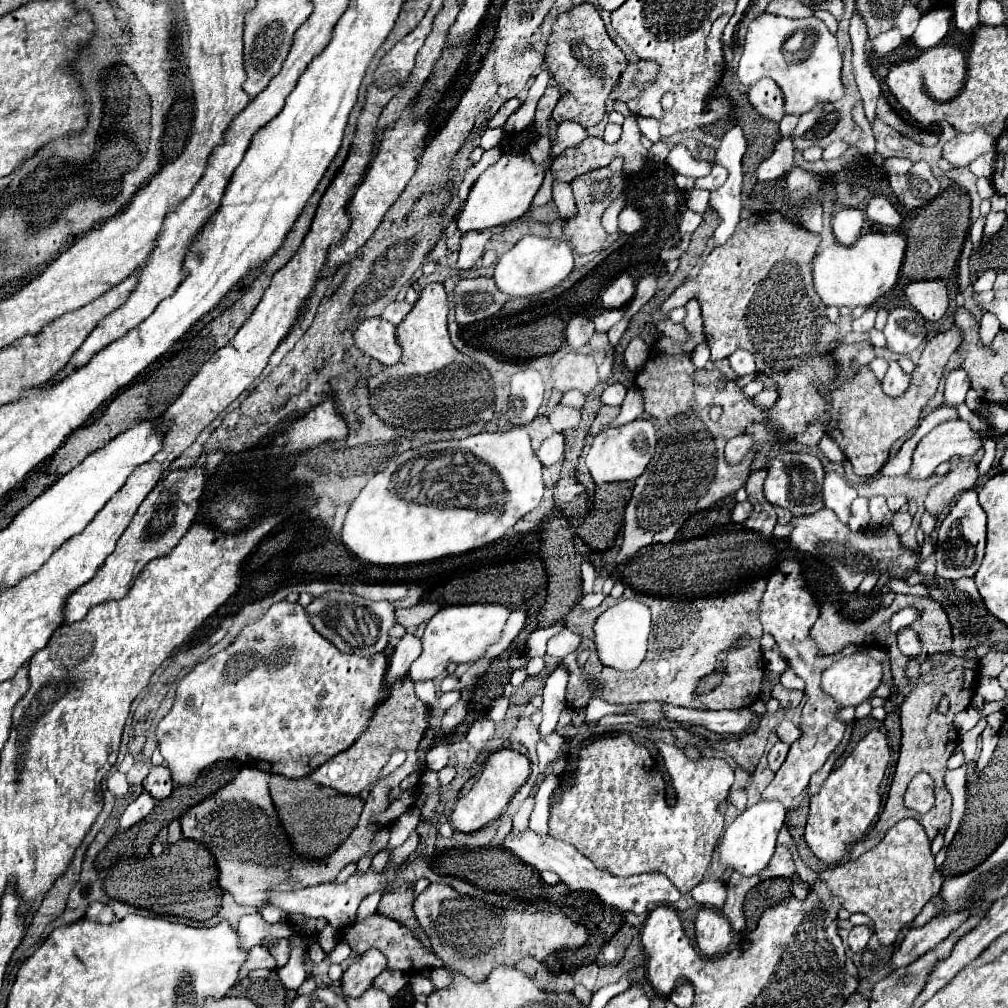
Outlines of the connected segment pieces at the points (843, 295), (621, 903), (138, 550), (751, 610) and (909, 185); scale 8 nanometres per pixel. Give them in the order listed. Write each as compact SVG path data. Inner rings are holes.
M870 232L860 236L854 246L832 244L814 258L814 288L826 306L868 308L896 286L902 258L904 250L900 232Z
M526 828L524 832L510 830L504 836L502 846L512 850L518 858L522 858L526 864L534 866L540 872L542 870L554 870L570 890L580 890L582 888L582 890L594 892L604 904L614 906L614 908L624 910L624 912L644 914L650 908L648 904L662 904L662 902L672 904L680 898L678 888L664 874L638 874L638 876L632 876L632 878L610 876L604 870L596 870L594 864L588 858L584 858L582 854L578 854L568 842L560 842L560 840L548 836L548 834L532 832L530 828Z
M194 464L188 470L186 468L170 470L154 486L154 490L146 496L146 500L138 508L134 520L130 522L130 526L120 536L120 540L116 544L116 550L106 558L106 562L98 570L98 574L90 582L86 582L84 586L80 586L68 598L66 608L64 608L64 622L66 624L72 624L76 620L82 620L82 616L92 606L102 604L102 602L108 602L108 600L124 598L126 592L130 590L134 578L142 572L142 568L150 560L168 554L178 544L178 540L186 534L186 530L190 528L192 520L196 518L198 502L200 502L204 484L206 484L206 470L204 470L204 466Z
M754 580L740 592L726 592L726 596L708 596L692 600L676 598L654 598L648 596L648 608L652 610L652 636L644 662L632 672L618 672L600 664L592 652L584 666L578 666L578 654L564 658L570 680L568 680L568 706L586 708L590 694L584 690L582 674L606 676L606 700L608 702L668 702L674 706L696 708L696 710L738 710L758 700L760 680L764 674L760 636L762 626L758 620L758 604L764 594L762 580ZM710 672L724 672L722 684L707 695L696 696L694 688Z
M916 162L908 174L892 174L890 186L896 198L910 210L926 206L940 192L940 182L926 162Z

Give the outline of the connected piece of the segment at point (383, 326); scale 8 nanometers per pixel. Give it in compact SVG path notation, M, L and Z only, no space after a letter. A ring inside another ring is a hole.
M382 318L364 320L356 332L356 344L368 352L368 356L386 366L398 364L402 358L402 348L396 340L396 326Z

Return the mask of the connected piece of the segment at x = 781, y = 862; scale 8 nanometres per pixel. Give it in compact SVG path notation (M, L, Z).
M776 846L776 852L774 852L774 856L772 856L772 860L770 860L770 864L768 864L768 868L764 868L764 872L760 872L760 874L756 874L756 876L740 876L740 874L732 874L732 884L736 886L736 884L746 884L746 888L752 888L752 886L756 886L758 882L762 882L762 880L766 880L766 878L774 878L774 876L788 876L788 878L792 878L796 872L794 872L794 862L790 860L790 852L788 852L788 848L786 846Z

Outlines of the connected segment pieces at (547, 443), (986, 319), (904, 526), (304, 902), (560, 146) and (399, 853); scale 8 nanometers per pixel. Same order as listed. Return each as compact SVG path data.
M554 432L550 438L546 438L542 442L542 446L536 450L536 458L544 464L544 466L552 466L556 464L562 456L564 456L564 446L566 446L566 438L564 434Z
M984 314L982 324L980 324L980 346L990 348L996 332L1000 332L1000 324L994 314Z
M898 512L898 514L896 514L896 534L902 536L902 534L910 528L912 521L913 517L910 516L910 512Z
M372 868L366 874L354 874L346 884L336 884L336 882L328 882L328 884L318 884L312 888L302 888L302 890L292 890L292 892L270 892L270 904L284 908L290 916L298 918L298 916L312 916L312 918L326 918L332 926L336 928L344 928L348 924L354 922L354 912L358 910L360 902L366 898L366 894L372 894L376 890L382 890L382 886L386 884L386 876L388 872L374 872Z
M562 122L558 124L558 130L556 130L556 140L550 148L550 160L554 160L556 156L560 156L564 150L568 148L576 148L580 146L580 142L586 138L586 132L580 124L576 122Z
M412 832L412 834L408 836L408 840L406 840L402 846L390 850L390 858L388 858L388 862L392 864L392 868L398 868L398 866L400 866L400 864L402 864L402 862L416 850L418 842L420 842L418 832Z

